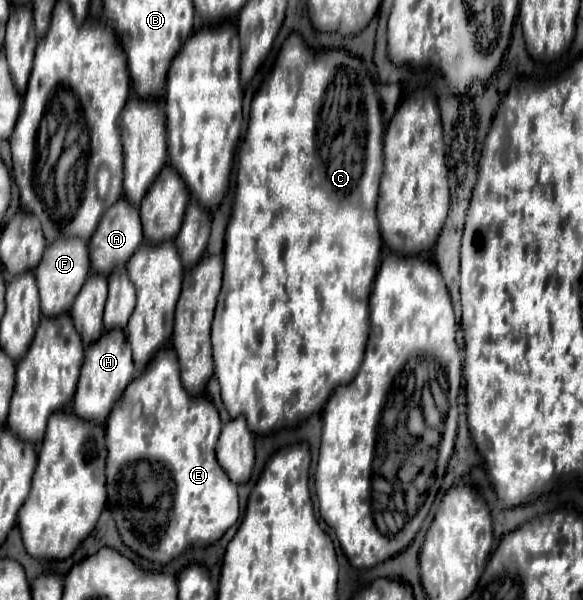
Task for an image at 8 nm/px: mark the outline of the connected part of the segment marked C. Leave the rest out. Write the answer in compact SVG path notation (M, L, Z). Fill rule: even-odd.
M290 34L282 46L276 66L270 78L262 84L252 100L250 124L244 138L244 150L240 150L238 178L236 178L236 196L234 210L226 230L226 248L224 248L224 284L222 300L224 306L218 306L214 326L212 326L212 348L214 348L214 376L220 384L222 402L232 418L244 416L248 428L258 436L270 436L272 430L284 428L292 422L304 420L314 412L320 412L330 398L330 392L342 384L350 384L358 374L358 368L364 358L366 340L370 334L370 288L380 266L382 238L376 224L376 196L378 184L382 178L382 110L374 90L374 82L362 64L362 60L350 56L344 50L326 50L314 54L298 34Z

